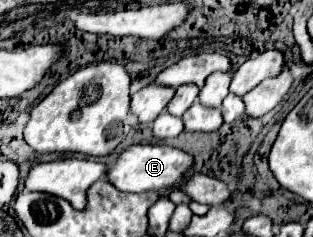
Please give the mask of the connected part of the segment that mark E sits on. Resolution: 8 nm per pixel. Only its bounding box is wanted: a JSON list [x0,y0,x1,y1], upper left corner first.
[107,144,193,192]

